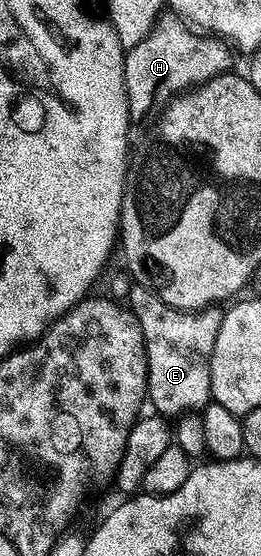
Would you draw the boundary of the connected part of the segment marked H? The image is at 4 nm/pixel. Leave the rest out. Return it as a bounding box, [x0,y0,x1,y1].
[123,18,232,116]

